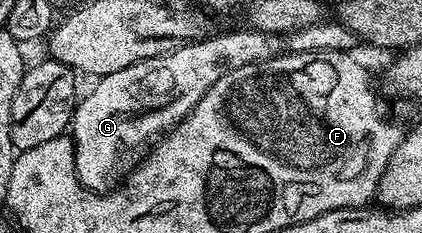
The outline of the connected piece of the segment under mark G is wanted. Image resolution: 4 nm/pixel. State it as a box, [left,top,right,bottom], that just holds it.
[70,30,281,193]

